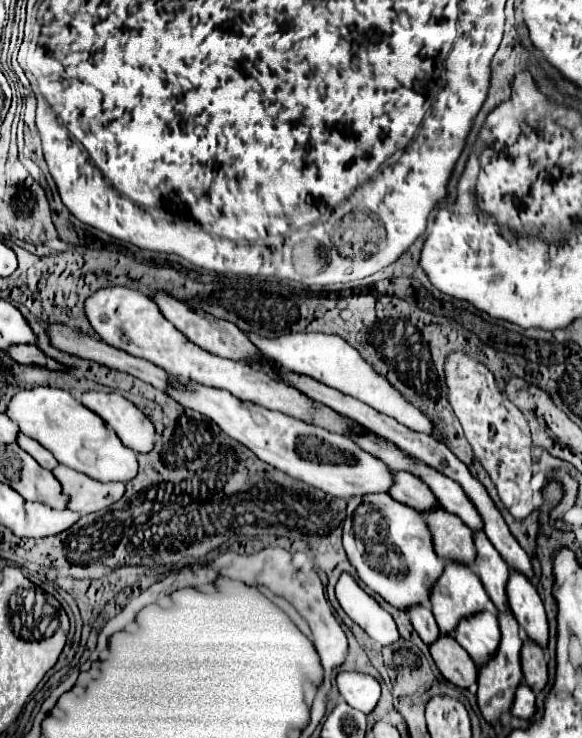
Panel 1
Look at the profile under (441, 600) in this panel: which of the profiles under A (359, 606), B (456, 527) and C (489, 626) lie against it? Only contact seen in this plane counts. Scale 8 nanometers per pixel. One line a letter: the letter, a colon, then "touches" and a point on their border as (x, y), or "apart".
A: apart
B: touches (460, 562)
C: touches (469, 614)

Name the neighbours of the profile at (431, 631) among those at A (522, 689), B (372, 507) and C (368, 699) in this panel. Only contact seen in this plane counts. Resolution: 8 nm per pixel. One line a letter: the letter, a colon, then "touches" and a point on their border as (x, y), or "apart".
A: apart
B: touches (418, 603)
C: apart

